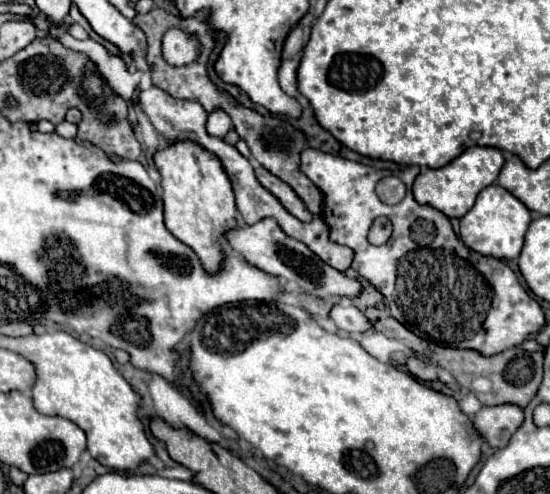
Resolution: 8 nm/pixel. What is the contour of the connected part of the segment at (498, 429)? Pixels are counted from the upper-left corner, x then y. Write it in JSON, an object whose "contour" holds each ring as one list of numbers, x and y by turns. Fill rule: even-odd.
{"contour":[[495,405,481,407,473,417,475,429,487,439,491,447,505,447,515,433,515,429,523,423,523,409,519,405]]}

